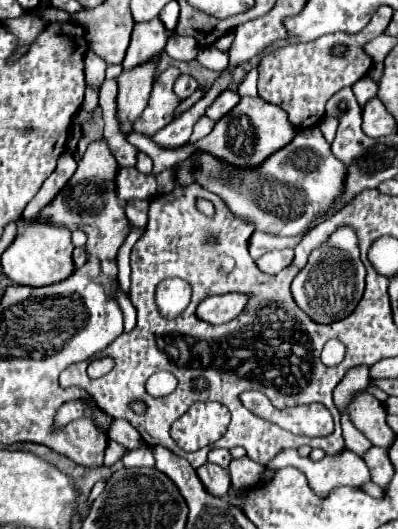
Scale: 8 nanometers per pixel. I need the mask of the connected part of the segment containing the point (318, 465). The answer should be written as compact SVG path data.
M284 450L268 464L268 468L272 470L280 470L280 466L298 468L320 498L342 486L364 488L364 484L372 480L366 462L360 456L354 456L354 452L350 450L342 450L338 456L324 456L318 462L300 458L296 450Z

